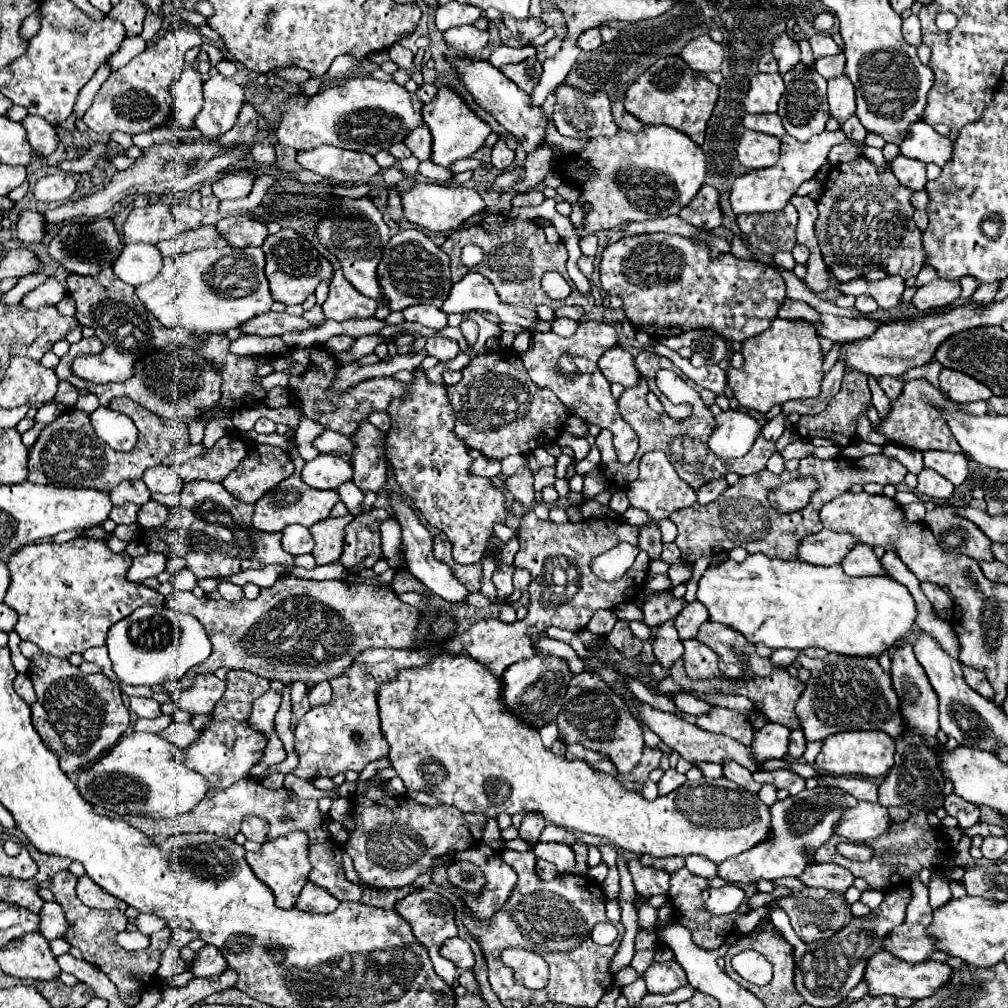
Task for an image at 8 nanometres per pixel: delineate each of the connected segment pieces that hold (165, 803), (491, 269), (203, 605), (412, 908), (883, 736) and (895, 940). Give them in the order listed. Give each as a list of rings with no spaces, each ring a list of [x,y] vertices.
[[[132,733],[102,757],[92,769],[78,773],[80,795],[92,805],[118,815],[146,815],[152,819],[188,813],[208,793],[204,775],[186,767],[178,757],[178,747],[156,733]]]
[[[506,221],[502,229],[496,229],[490,233],[486,233],[480,225],[472,225],[468,229],[458,229],[456,233],[452,233],[440,249],[452,259],[452,281],[454,283],[460,281],[468,271],[472,271],[472,267],[466,267],[460,261],[460,249],[468,243],[480,245],[484,249],[486,259],[474,269],[492,281],[492,285],[496,287],[496,293],[500,295],[500,301],[508,305],[516,305],[516,307],[548,305],[554,309],[554,299],[550,299],[540,287],[542,275],[546,271],[558,271],[566,277],[566,281],[570,281],[568,271],[566,271],[566,261],[568,261],[566,247],[562,243],[548,243],[544,237],[544,229],[532,221]]]
[[[292,573],[286,577],[286,579],[278,579],[272,587],[268,589],[262,589],[260,591],[260,597],[254,599],[254,601],[248,601],[248,599],[242,599],[240,603],[228,603],[224,599],[220,601],[214,601],[210,597],[194,597],[192,593],[182,593],[182,591],[174,591],[170,597],[168,597],[168,607],[180,611],[180,613],[188,613],[188,615],[194,615],[206,629],[210,641],[212,641],[212,655],[200,663],[198,667],[192,667],[192,671],[188,671],[186,679],[180,679],[178,681],[178,687],[180,689],[188,689],[192,685],[192,679],[200,673],[214,673],[216,669],[220,667],[226,667],[226,669],[246,669],[250,673],[256,673],[260,677],[266,677],[266,679],[276,679],[276,681],[282,681],[284,685],[286,683],[294,683],[294,681],[304,681],[304,683],[320,683],[320,681],[330,681],[334,679],[336,675],[342,675],[348,667],[352,667],[352,661],[356,659],[356,655],[360,655],[362,651],[366,649],[374,649],[374,647],[392,647],[392,649],[412,649],[418,645],[416,641],[416,629],[420,625],[420,613],[416,611],[416,607],[400,601],[392,589],[382,589],[382,587],[376,587],[376,585],[354,585],[354,583],[348,583],[348,581],[312,581],[312,579],[296,579]]]
[[[416,889],[414,893],[410,893],[410,895],[404,897],[402,901],[398,901],[394,909],[410,923],[410,927],[412,927],[416,939],[428,949],[436,973],[438,973],[446,983],[452,985],[454,979],[456,979],[456,967],[454,967],[454,963],[450,963],[450,959],[444,959],[444,957],[440,955],[440,947],[444,945],[444,941],[448,941],[448,939],[452,939],[452,937],[458,935],[454,905],[452,905],[446,897],[442,897],[440,893],[436,893],[436,891]]]
[[[844,731],[822,741],[822,751],[816,757],[816,769],[830,775],[866,775],[866,777],[882,777],[890,771],[894,763],[894,739],[884,731]]]
[[[912,877],[912,899],[916,903],[908,905],[906,919],[900,927],[896,927],[890,937],[884,941],[886,951],[904,959],[904,961],[926,961],[936,947],[936,939],[928,935],[928,927],[932,925],[932,907],[928,903],[928,889],[922,885],[920,877]]]

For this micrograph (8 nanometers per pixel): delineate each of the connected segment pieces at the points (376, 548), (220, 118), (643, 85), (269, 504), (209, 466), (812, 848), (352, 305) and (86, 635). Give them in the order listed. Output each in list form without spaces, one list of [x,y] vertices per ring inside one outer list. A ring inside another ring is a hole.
[[[372,509],[368,513],[356,515],[346,525],[344,539],[344,555],[340,563],[348,571],[360,571],[364,567],[372,567],[378,559],[382,559],[382,533],[380,525],[390,515],[384,509]],[[358,567],[358,569],[356,569]]]
[[[224,75],[204,81],[204,107],[196,117],[196,129],[204,135],[218,137],[228,131],[238,117],[244,101],[244,89]]]
[[[668,55],[658,59],[652,67],[648,67],[628,89],[624,97],[624,107],[636,119],[646,125],[670,125],[682,133],[686,133],[694,143],[704,143],[706,123],[714,111],[718,101],[718,87],[708,81],[706,75],[692,71],[678,55]]]
[[[300,465],[298,471],[294,471],[292,477],[284,479],[280,485],[276,485],[274,489],[270,489],[258,503],[256,503],[256,511],[252,517],[252,525],[260,531],[284,531],[284,527],[292,525],[292,523],[300,523],[304,527],[312,527],[314,523],[322,521],[324,517],[330,515],[332,507],[340,501],[338,491],[320,491],[320,489],[312,489],[306,483],[302,483],[300,479]]]
[[[224,437],[204,455],[186,461],[180,467],[178,475],[182,481],[198,481],[198,479],[222,481],[226,475],[230,475],[240,465],[246,453],[248,453],[246,443],[236,441],[232,437]]]
[[[814,787],[804,789],[798,795],[790,795],[784,801],[776,801],[770,807],[772,815],[772,835],[764,839],[764,843],[752,847],[752,851],[744,851],[732,859],[726,859],[718,865],[718,875],[732,883],[756,883],[760,879],[778,879],[778,877],[798,877],[808,865],[808,855],[816,853],[820,845],[824,845],[840,823],[840,815],[848,807],[854,807],[858,799],[838,787]]]
[[[342,269],[334,271],[328,299],[322,305],[322,311],[328,319],[346,321],[346,319],[356,319],[356,317],[374,317],[376,307],[378,305],[374,299],[360,295],[360,291],[356,291],[356,287],[352,287],[344,279]]]
[[[76,537],[62,545],[40,541],[22,547],[8,561],[10,589],[4,599],[20,615],[14,631],[22,641],[32,641],[54,657],[104,645],[106,633],[116,621],[142,605],[166,605],[166,597],[156,589],[126,579],[130,563],[132,559],[126,553],[114,555],[98,539]]]

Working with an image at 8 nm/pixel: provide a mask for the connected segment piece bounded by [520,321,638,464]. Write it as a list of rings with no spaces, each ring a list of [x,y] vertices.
[[[582,321],[572,337],[558,337],[556,333],[534,333],[530,339],[528,351],[520,353],[520,361],[524,363],[524,369],[528,371],[530,379],[538,387],[548,387],[554,391],[554,395],[570,407],[570,411],[582,419],[588,419],[588,423],[596,427],[610,429],[614,435],[614,449],[618,461],[623,464],[630,463],[638,451],[638,437],[630,429],[630,425],[620,417],[616,399],[610,393],[610,383],[604,379],[598,359],[608,351],[608,347],[618,345],[616,329],[608,323],[598,321]]]

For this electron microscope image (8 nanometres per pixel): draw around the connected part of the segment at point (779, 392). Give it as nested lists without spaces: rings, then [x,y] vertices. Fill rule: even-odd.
[[[774,319],[768,331],[746,339],[742,345],[744,367],[728,369],[728,385],[734,389],[742,407],[766,413],[774,405],[782,405],[790,399],[808,399],[820,395],[822,371],[822,347],[818,343],[816,329],[806,319]]]

